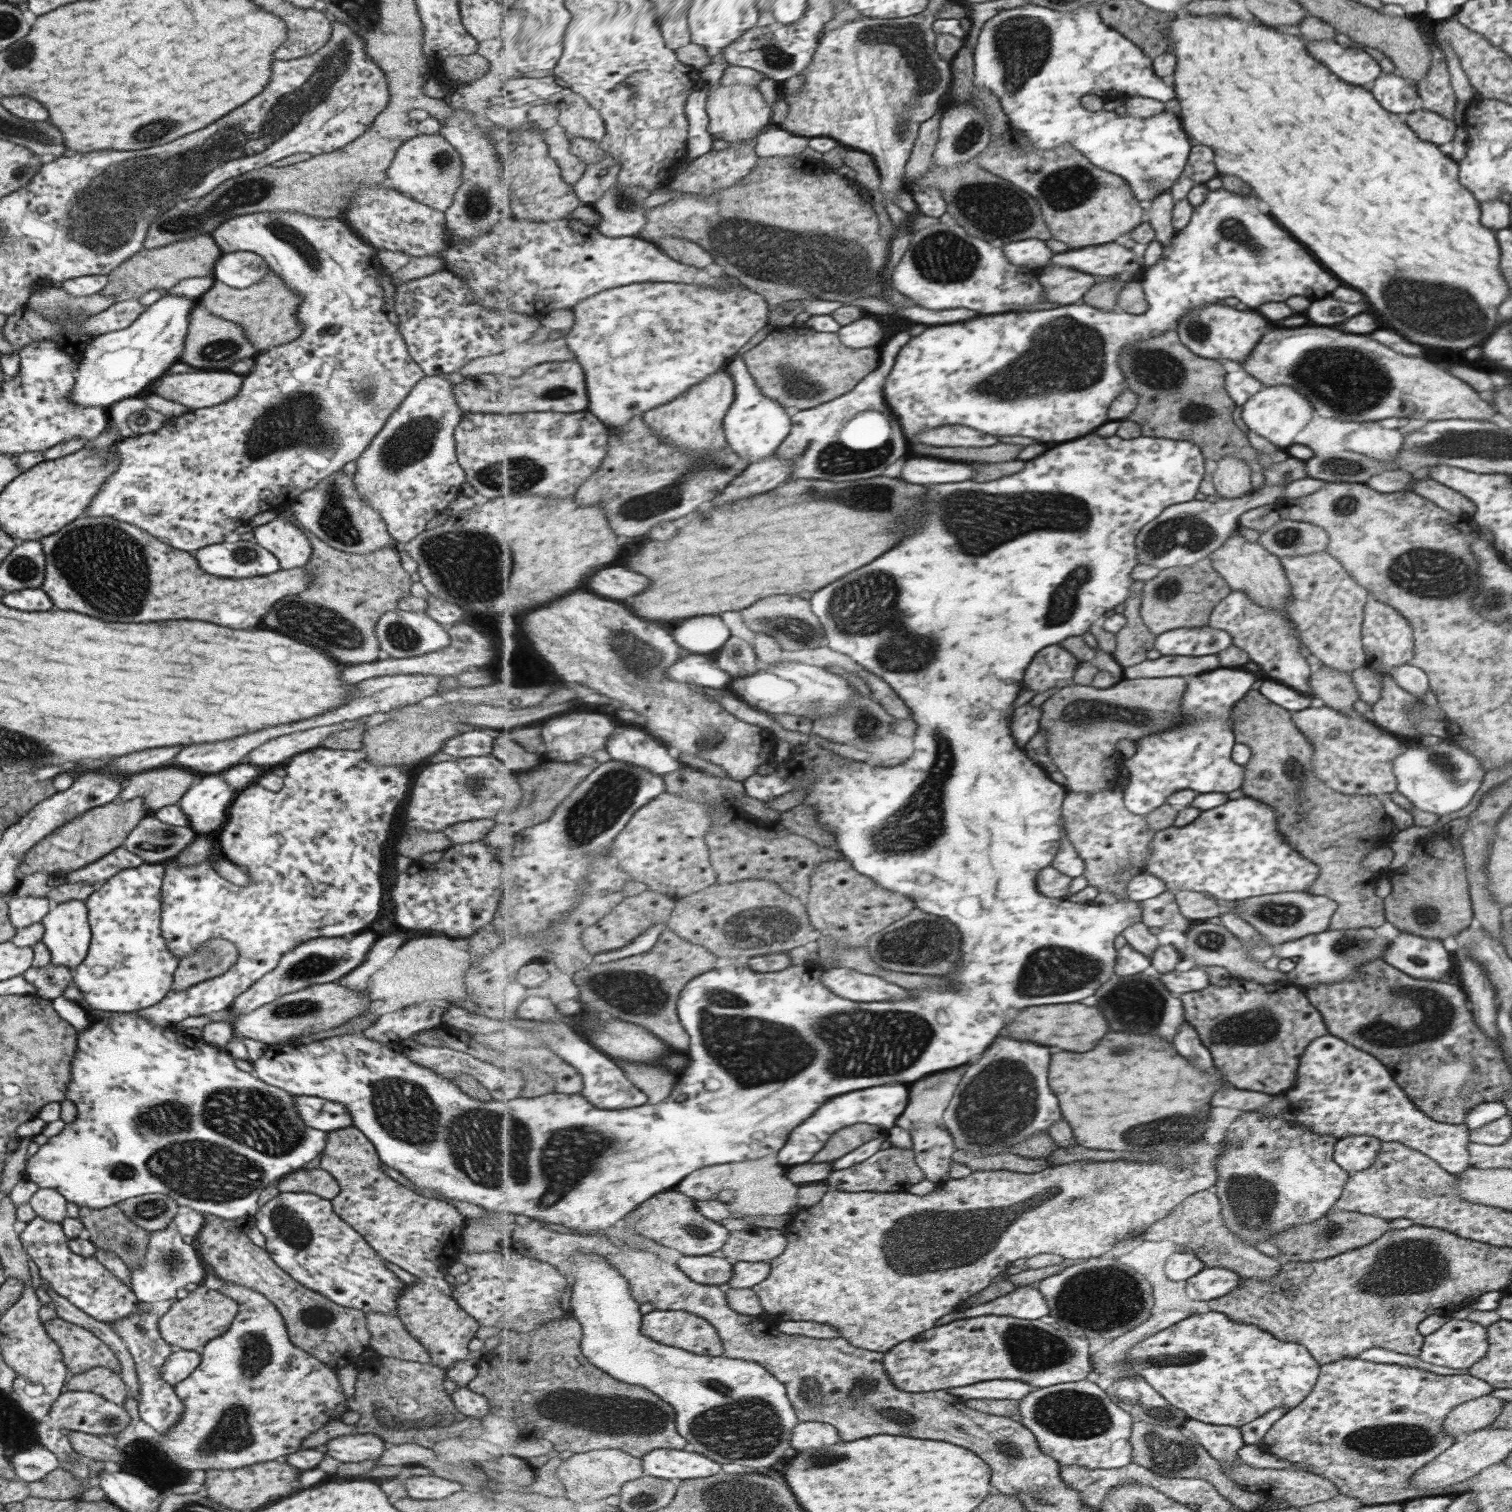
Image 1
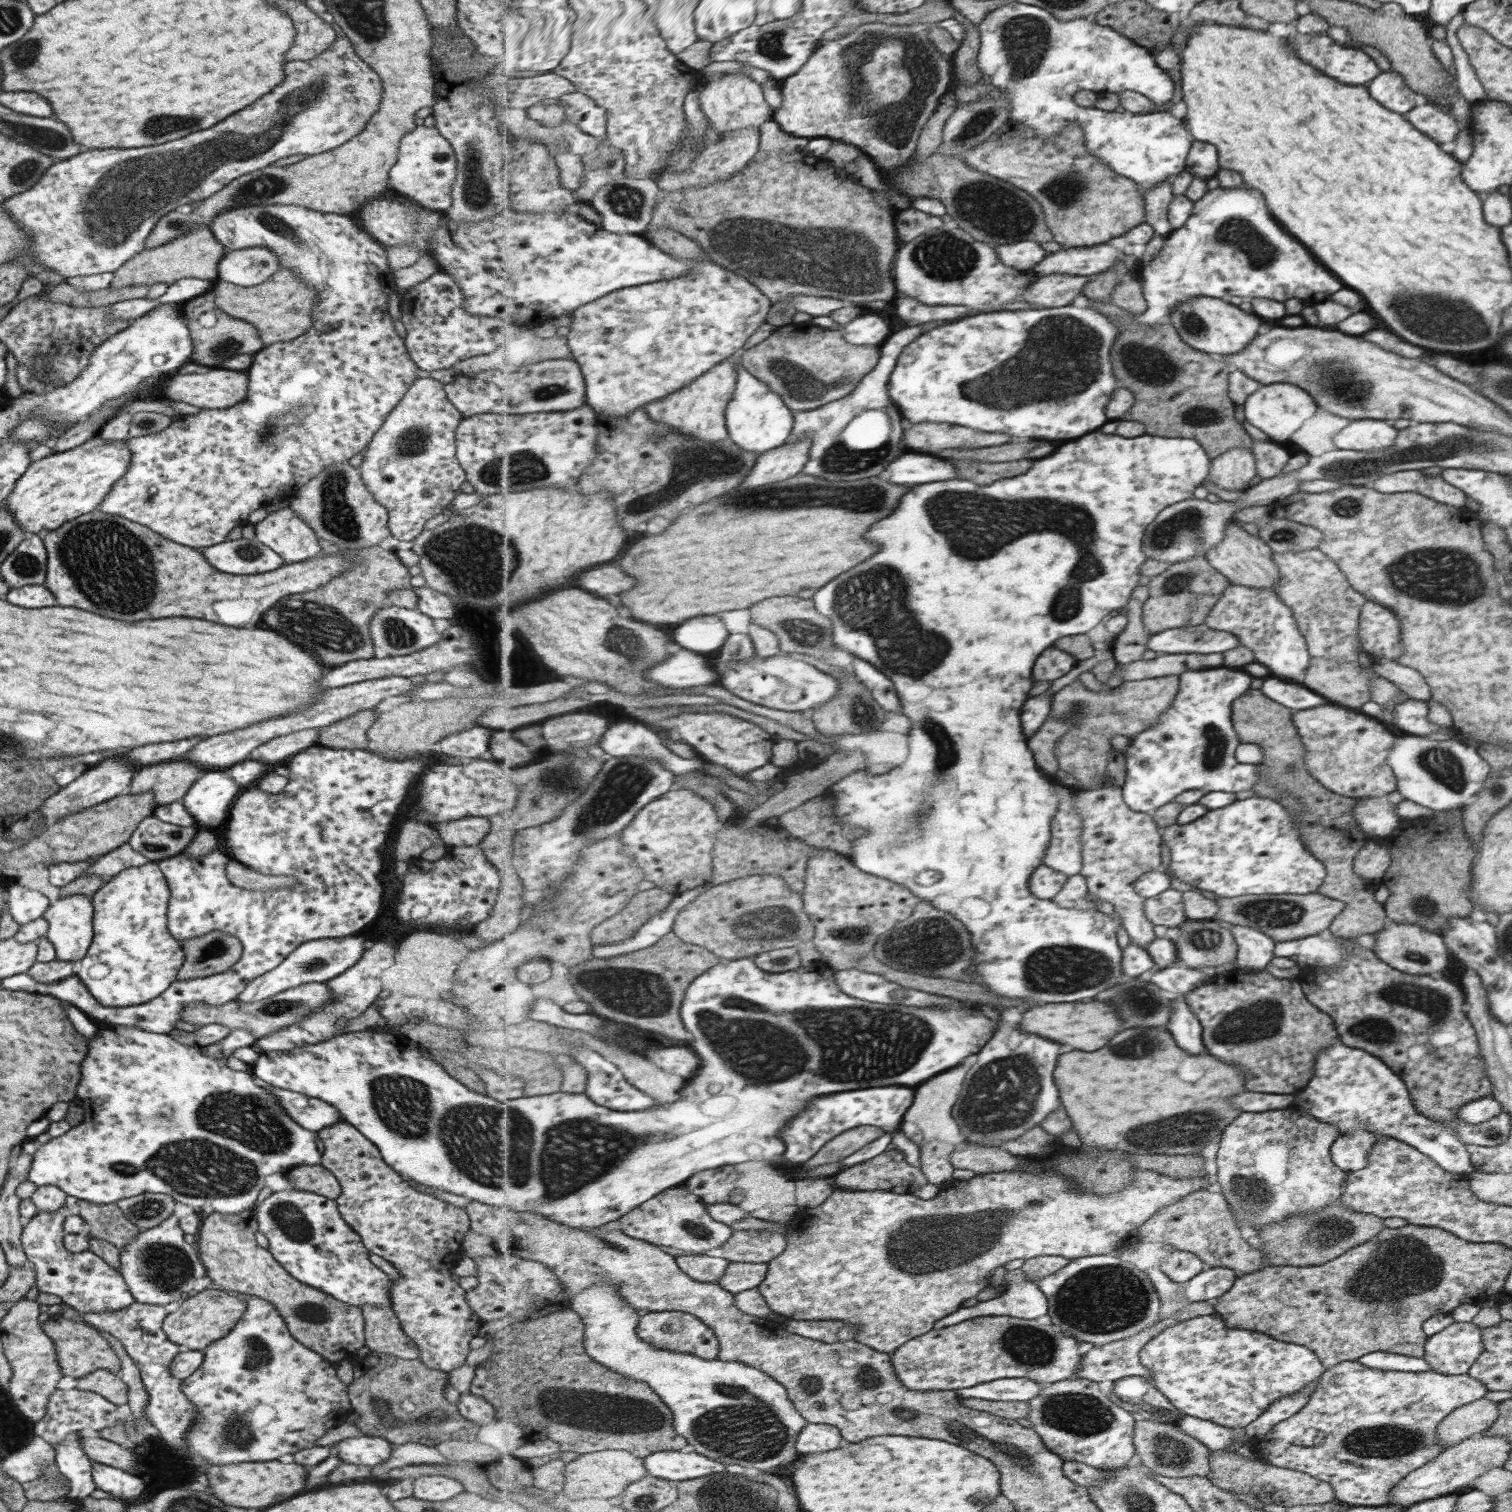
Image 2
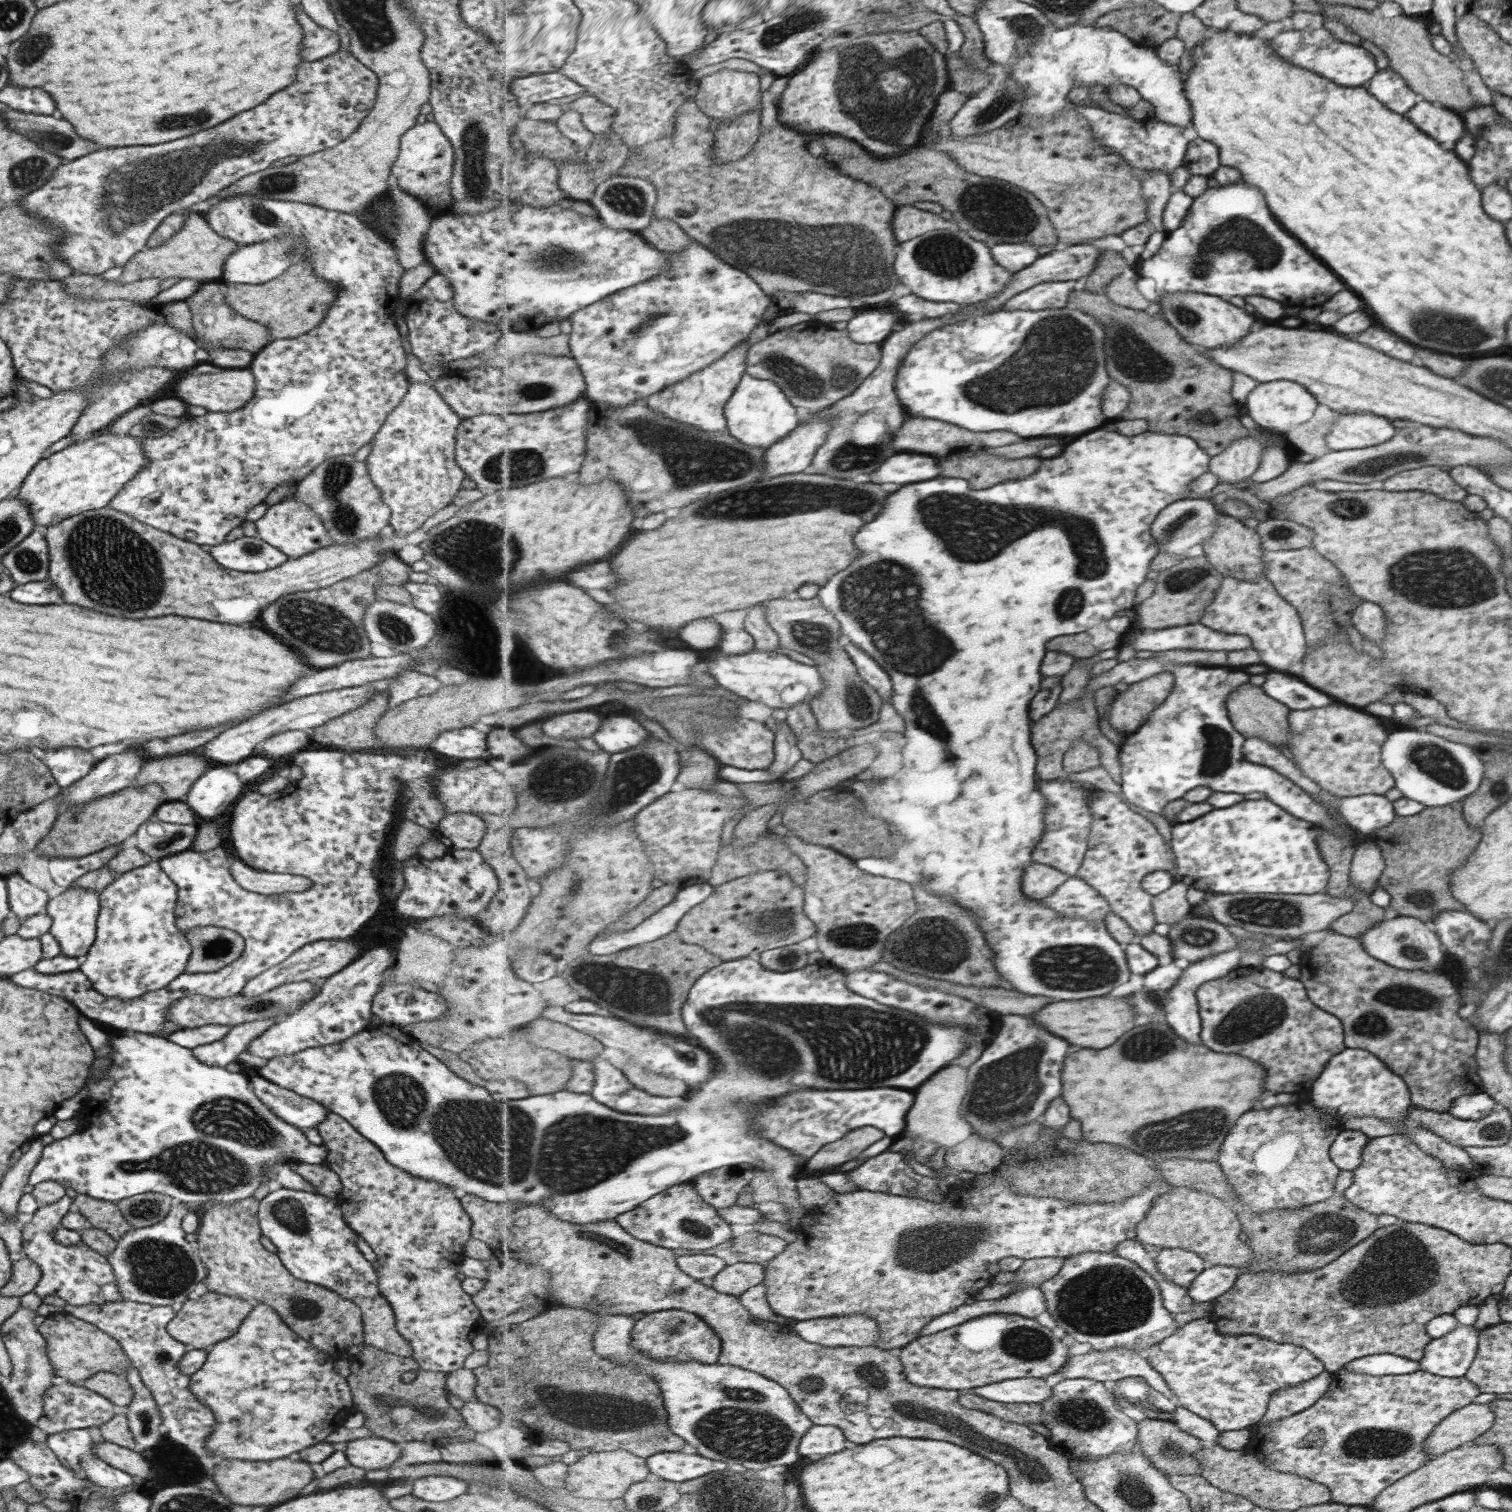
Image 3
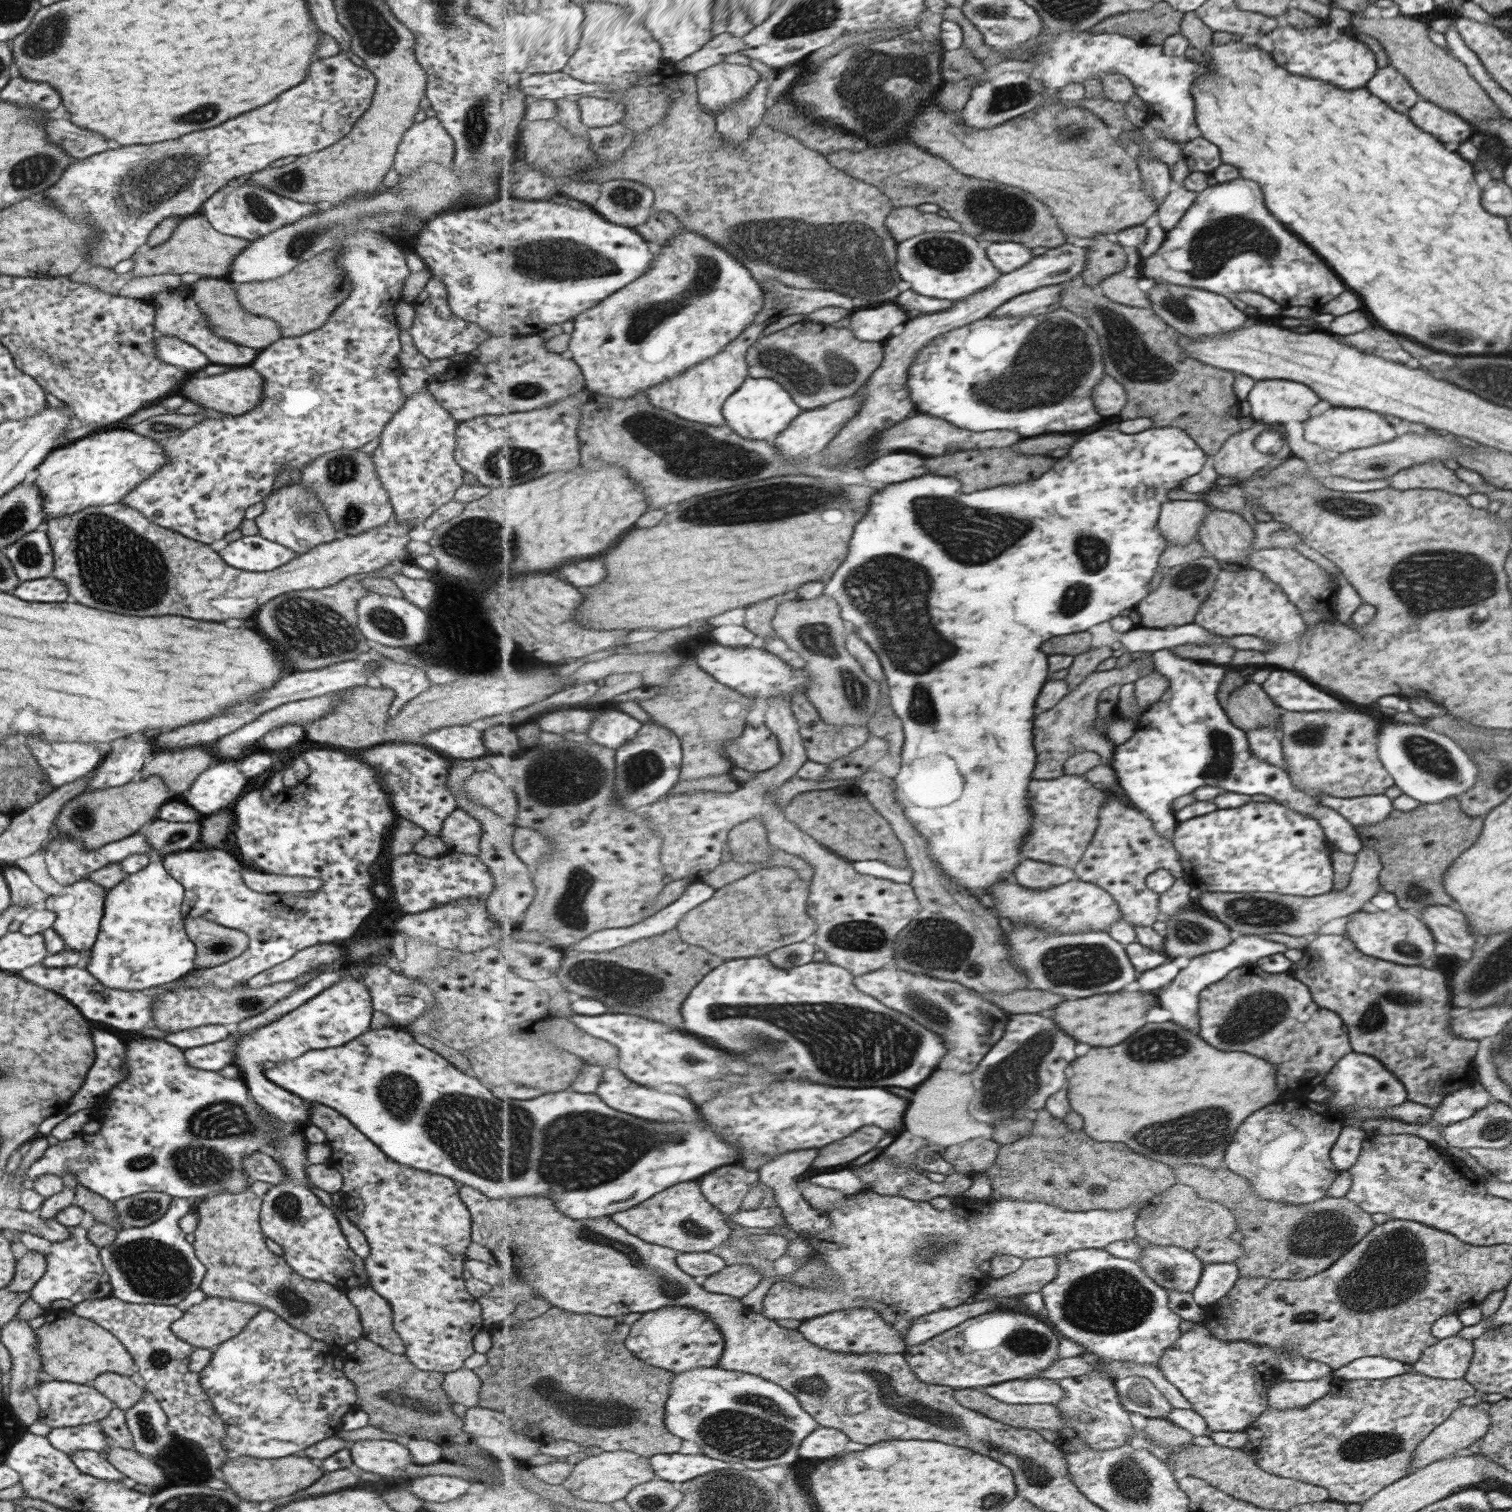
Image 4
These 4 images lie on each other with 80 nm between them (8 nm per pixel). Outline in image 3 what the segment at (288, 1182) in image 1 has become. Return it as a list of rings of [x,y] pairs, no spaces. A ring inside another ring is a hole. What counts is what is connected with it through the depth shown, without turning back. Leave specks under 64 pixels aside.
[[[296,1164],[293,1166],[293,1171],[324,1197],[337,1199],[342,1187],[340,1180],[337,1174],[324,1164]]]

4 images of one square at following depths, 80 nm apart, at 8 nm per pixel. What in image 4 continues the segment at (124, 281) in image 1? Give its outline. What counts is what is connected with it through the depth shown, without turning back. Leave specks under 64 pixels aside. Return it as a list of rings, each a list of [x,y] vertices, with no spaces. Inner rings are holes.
[[[196,213],[184,216],[169,238],[160,245],[143,247],[138,251],[133,266],[129,270],[133,276],[151,276],[155,274],[187,274],[192,273],[201,277],[226,278],[233,259],[249,244],[248,240],[230,237],[218,233],[204,217]]]

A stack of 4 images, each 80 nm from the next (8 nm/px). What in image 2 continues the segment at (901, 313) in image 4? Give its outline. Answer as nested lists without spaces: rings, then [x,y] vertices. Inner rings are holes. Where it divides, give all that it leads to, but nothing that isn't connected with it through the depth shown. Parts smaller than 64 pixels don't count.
[[[863,314],[859,318],[855,318],[853,322],[848,322],[845,326],[845,338],[847,342],[854,345],[867,346],[877,344],[889,336],[889,322],[879,316],[879,314]]]

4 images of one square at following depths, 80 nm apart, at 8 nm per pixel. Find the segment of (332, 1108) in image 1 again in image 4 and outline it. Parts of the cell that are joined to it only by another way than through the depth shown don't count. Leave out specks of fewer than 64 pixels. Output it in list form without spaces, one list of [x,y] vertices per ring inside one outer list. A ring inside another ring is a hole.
[[[356,962],[344,966],[344,973],[339,982],[329,986],[297,1008],[286,1012],[273,1022],[253,1029],[235,1039],[235,1048],[231,1065],[235,1066],[246,1084],[248,1095],[261,1106],[261,1110],[275,1116],[277,1120],[293,1126],[306,1127],[309,1125],[309,1104],[307,1100],[297,1095],[289,1094],[287,1090],[277,1088],[277,1085],[269,1082],[264,1075],[263,1064],[265,1062],[281,1062],[301,1056],[308,1050],[321,1050],[344,1045],[356,1036],[369,1030],[372,1002],[368,988],[360,983],[360,972],[356,972],[356,966],[363,965]]]

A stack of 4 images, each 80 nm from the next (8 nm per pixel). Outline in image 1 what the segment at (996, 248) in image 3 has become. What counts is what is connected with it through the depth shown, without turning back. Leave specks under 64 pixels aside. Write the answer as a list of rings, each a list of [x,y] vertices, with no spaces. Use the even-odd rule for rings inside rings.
[[[1037,238],[1010,242],[1002,246],[1004,253],[1008,255],[1009,262],[1031,269],[1050,266],[1050,260],[1056,254],[1044,240],[1037,240]]]

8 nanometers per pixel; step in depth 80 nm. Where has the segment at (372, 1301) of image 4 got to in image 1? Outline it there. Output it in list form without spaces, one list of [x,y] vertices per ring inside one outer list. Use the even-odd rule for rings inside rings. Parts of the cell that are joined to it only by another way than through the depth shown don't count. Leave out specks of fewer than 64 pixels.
[[[367,1311],[366,1329],[370,1334],[368,1347],[378,1355],[393,1357],[402,1361],[415,1361],[418,1363],[429,1363],[428,1352],[413,1338],[402,1325],[397,1316],[391,1314],[374,1313]]]

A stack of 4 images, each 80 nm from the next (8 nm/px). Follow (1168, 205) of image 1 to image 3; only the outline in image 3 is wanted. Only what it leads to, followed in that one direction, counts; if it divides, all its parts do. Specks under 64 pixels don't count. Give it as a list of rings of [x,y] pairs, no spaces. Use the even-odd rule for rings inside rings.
[[[1153,172],[1153,174],[1147,174],[1141,181],[1144,198],[1148,200],[1149,204],[1148,220],[1154,225],[1156,231],[1165,233],[1167,230],[1164,225],[1164,211],[1165,206],[1168,204],[1168,200],[1171,197],[1169,188],[1171,188],[1172,185],[1169,184],[1169,177],[1167,174],[1163,174],[1163,172]]]

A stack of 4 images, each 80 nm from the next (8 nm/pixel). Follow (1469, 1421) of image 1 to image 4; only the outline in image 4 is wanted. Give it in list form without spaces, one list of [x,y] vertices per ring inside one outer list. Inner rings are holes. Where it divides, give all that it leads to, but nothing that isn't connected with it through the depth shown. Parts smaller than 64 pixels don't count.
[[[1459,1405],[1452,1410],[1448,1420],[1436,1426],[1416,1446],[1415,1452],[1412,1454],[1409,1472],[1452,1454],[1466,1452],[1472,1442],[1487,1432],[1489,1425],[1487,1412],[1477,1410],[1472,1406]]]

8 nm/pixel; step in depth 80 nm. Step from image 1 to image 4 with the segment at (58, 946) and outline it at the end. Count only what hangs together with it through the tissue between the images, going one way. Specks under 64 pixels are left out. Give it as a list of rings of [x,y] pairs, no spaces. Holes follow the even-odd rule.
[[[83,878],[64,886],[59,894],[47,896],[44,900],[45,908],[56,914],[52,929],[63,940],[65,949],[81,952],[92,947],[98,933],[99,921],[103,916],[103,897],[105,897],[106,890],[101,885]]]

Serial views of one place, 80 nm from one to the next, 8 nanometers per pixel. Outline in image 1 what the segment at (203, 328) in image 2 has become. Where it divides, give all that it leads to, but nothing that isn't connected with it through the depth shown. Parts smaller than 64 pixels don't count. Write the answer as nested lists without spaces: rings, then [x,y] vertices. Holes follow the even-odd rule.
[[[196,300],[189,311],[186,337],[179,361],[195,369],[201,369],[201,371],[225,371],[225,368],[229,368],[233,362],[241,360],[241,358],[258,356],[256,348],[249,344],[249,340],[245,336],[244,330],[241,330],[238,324],[225,322],[223,318],[203,309]],[[207,340],[211,340],[211,342],[207,342]]]

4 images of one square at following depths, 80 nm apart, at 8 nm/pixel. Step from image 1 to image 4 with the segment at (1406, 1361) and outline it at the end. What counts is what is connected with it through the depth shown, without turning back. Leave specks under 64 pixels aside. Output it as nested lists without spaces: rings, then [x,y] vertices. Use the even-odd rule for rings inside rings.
[[[1363,1356],[1337,1368],[1337,1371],[1332,1371],[1332,1379],[1379,1380],[1411,1372],[1413,1372],[1411,1363],[1399,1362],[1384,1356]]]

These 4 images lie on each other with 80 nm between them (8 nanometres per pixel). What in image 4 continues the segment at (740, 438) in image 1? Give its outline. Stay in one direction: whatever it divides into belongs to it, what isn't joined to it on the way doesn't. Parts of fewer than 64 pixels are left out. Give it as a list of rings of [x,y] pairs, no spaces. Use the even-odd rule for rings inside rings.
[[[751,376],[725,401],[724,416],[729,426],[745,438],[753,440],[773,440],[780,432],[789,428],[803,408],[796,403],[792,394],[772,378],[753,378]]]

